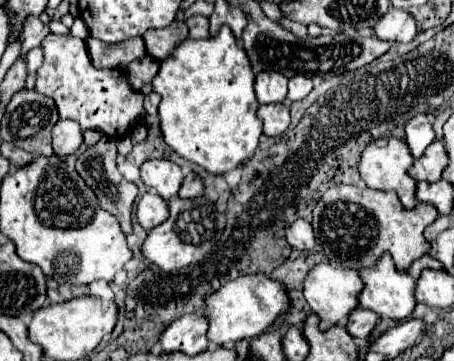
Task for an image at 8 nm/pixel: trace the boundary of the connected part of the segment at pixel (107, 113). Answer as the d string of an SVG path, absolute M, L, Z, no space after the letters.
M48 33L40 47L44 51L44 63L36 71L36 91L54 99L60 119L74 119L82 129L96 129L108 137L118 137L126 135L146 117L142 107L144 95L130 87L126 73L118 69L96 69L82 39Z

